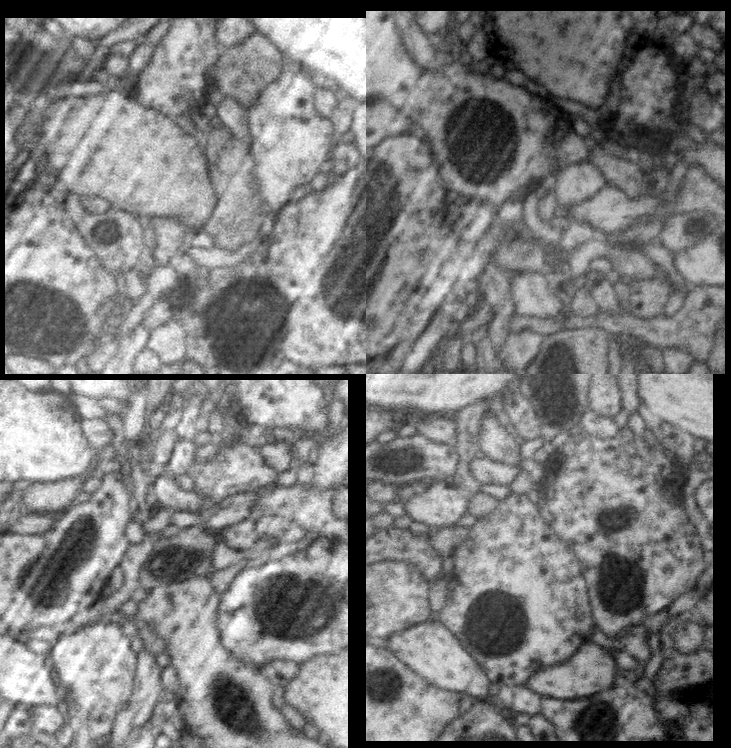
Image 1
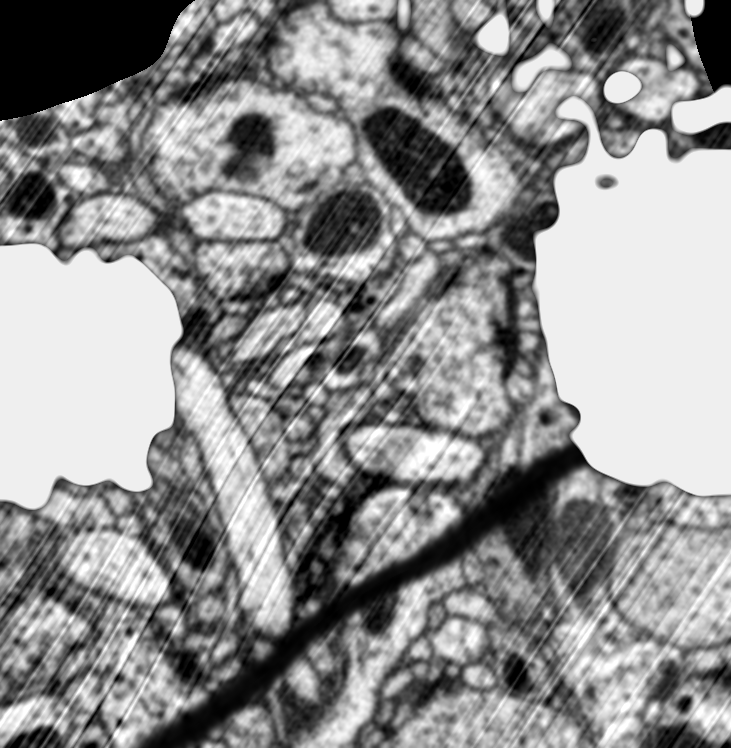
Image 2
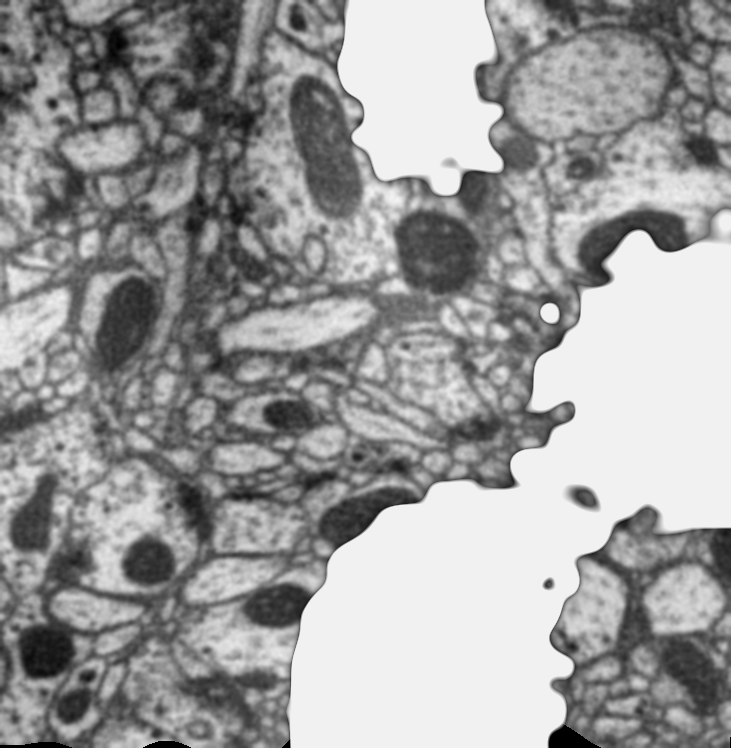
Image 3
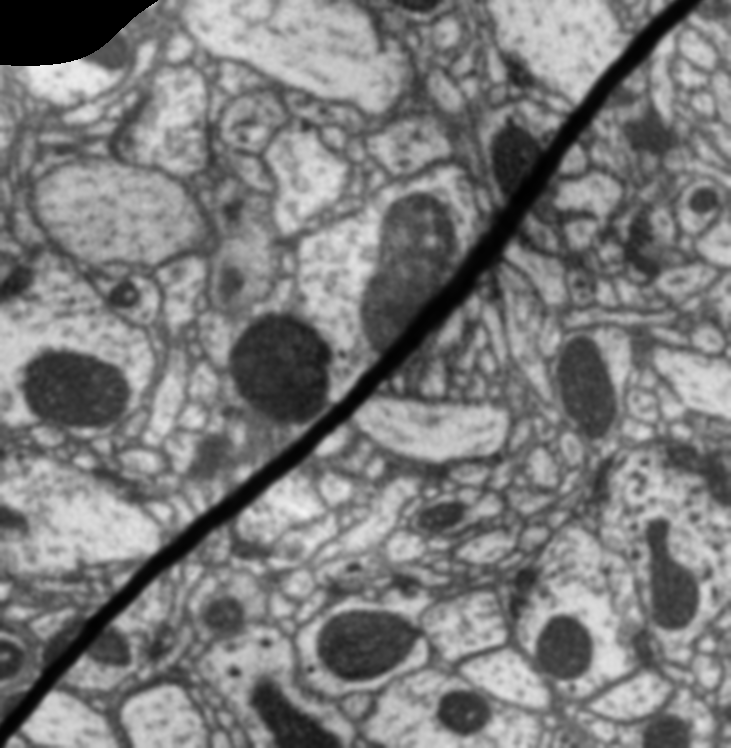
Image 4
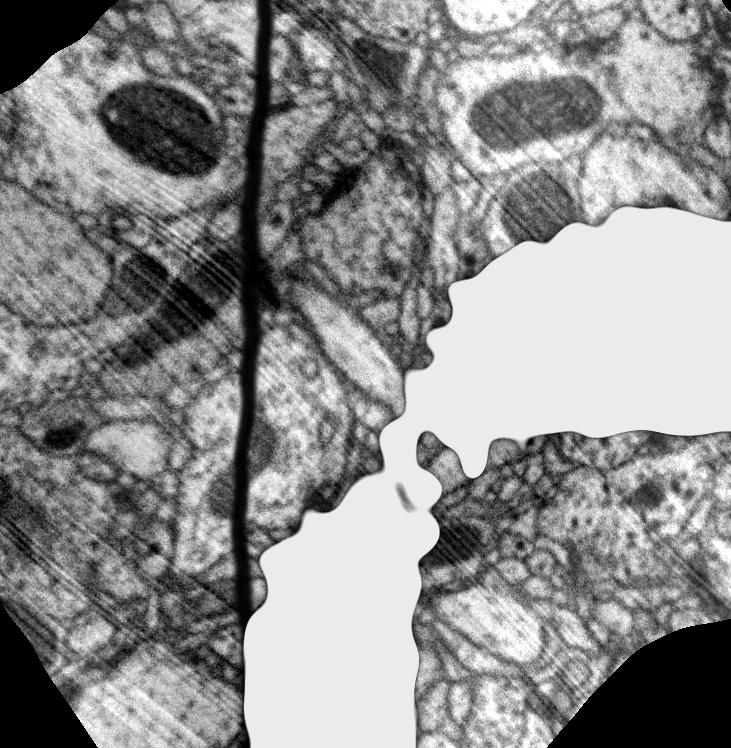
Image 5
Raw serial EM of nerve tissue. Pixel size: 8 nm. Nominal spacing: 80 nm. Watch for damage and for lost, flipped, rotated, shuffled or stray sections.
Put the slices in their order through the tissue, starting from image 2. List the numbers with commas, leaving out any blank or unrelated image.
2, 5, 3, 4, 1

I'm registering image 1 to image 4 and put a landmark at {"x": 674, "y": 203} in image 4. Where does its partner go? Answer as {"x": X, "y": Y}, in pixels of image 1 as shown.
{"x": 670, "y": 224}

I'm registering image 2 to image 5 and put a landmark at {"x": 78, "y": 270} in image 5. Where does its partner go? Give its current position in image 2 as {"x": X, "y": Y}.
{"x": 639, "y": 564}

